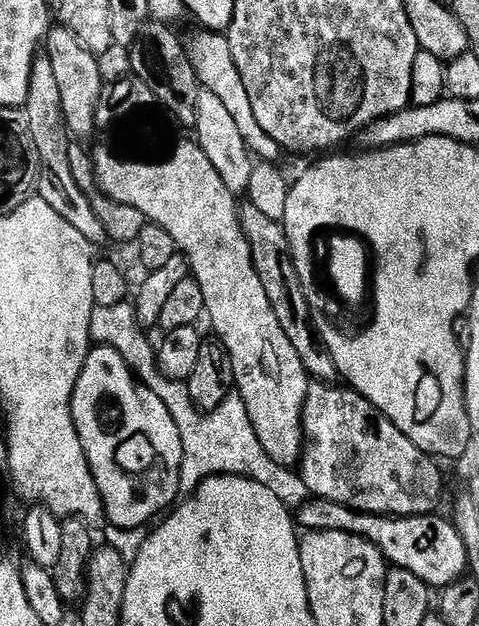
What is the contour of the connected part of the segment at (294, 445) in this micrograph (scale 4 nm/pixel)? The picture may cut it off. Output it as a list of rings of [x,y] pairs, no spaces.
[[[186,139],[183,148],[176,153],[175,160],[163,165],[163,168],[121,164],[104,152],[92,160],[92,167],[96,172],[99,192],[118,203],[126,203],[126,207],[138,207],[138,211],[142,211],[151,224],[166,227],[166,231],[170,231],[170,239],[174,239],[177,250],[188,260],[191,276],[196,278],[198,287],[202,287],[207,320],[212,320],[212,329],[217,333],[213,334],[230,355],[234,389],[240,394],[242,403],[246,403],[246,411],[250,411],[250,423],[254,423],[254,435],[258,435],[258,443],[262,443],[266,455],[270,455],[274,463],[287,469],[296,469],[304,455],[302,411],[310,378],[302,367],[302,359],[298,359],[298,351],[294,351],[286,331],[282,331],[282,323],[278,323],[278,315],[274,315],[270,299],[266,299],[258,271],[254,271],[254,259],[240,222],[237,194],[232,193],[226,183],[222,183],[222,175],[214,171],[214,163],[206,159],[200,146],[192,139]]]

